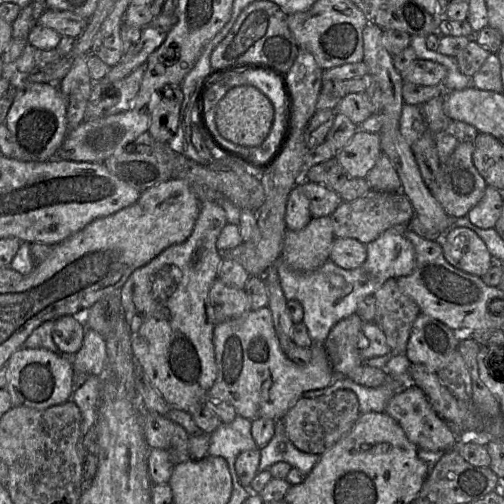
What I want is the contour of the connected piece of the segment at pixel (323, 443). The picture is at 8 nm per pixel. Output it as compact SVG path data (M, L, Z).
M338 389L314 398L303 396L279 420L283 421L288 439L298 450L320 456L350 431L359 415L356 394L348 389Z

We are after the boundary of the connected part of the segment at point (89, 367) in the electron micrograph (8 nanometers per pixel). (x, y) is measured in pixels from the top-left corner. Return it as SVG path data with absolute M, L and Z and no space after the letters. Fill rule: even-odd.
M86 327L81 348L74 354L71 362L74 373L103 376L107 367L107 351L104 337Z

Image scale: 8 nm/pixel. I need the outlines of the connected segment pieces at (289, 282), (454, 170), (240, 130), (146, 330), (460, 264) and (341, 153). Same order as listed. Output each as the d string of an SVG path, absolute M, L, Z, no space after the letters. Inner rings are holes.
M395 226L384 231L378 238L366 245L367 258L361 267L353 270L345 270L327 260L319 268L311 272L298 272L292 270L284 261L276 262L280 284L286 299L297 300L303 307L304 315L302 322L308 329L308 334L313 343L324 343L332 327L340 320L357 313L358 304L368 295L374 294L387 280L397 279L409 275L414 267L414 246L404 236L407 226ZM331 275L342 277L342 285L333 285Z
M458 142L451 156L440 163L430 191L441 204L446 214L454 218L466 216L483 197L487 184L473 163L473 142Z
M249 85L228 90L215 108L215 126L221 137L244 146L259 146L268 136L274 116L270 100L258 89Z
M213 201L202 202L200 212L188 238L162 251L142 267L137 268L121 286L123 317L129 326L131 348L151 385L163 396L171 409L193 414L208 399L208 390L217 378L214 348L215 313L209 292L218 278L223 253L217 249L218 237L227 224L222 206Z
M452 226L440 242L451 248L448 262L465 273L482 277L493 265L486 244L469 228Z
M357 129L348 143L336 152L335 159L349 176L366 178L380 155L380 135Z

